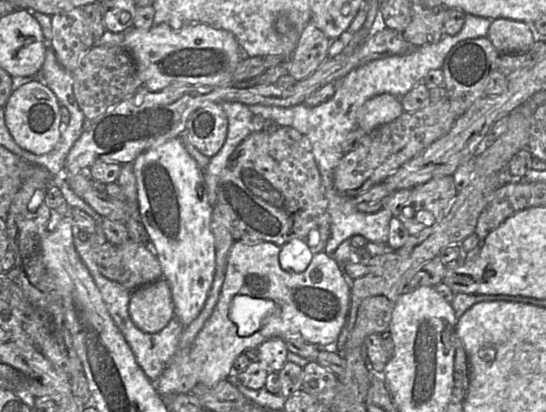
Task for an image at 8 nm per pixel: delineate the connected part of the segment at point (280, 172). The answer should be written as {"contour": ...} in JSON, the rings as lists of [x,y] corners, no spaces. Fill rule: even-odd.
{"contour":[[[278,127],[278,129],[273,133],[266,133],[264,131],[252,132],[237,146],[219,178],[216,205],[219,207],[222,217],[225,220],[225,225],[231,233],[234,241],[272,242],[282,247],[294,239],[299,239],[308,245],[313,254],[318,254],[324,252],[326,243],[330,237],[331,225],[328,200],[323,192],[321,175],[311,151],[310,143],[298,131],[290,127]]]}

